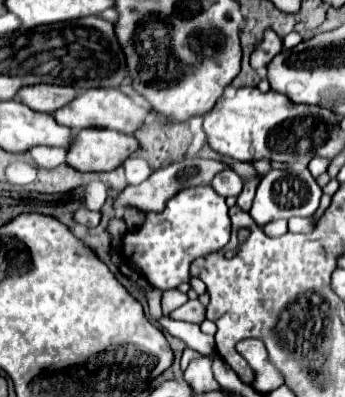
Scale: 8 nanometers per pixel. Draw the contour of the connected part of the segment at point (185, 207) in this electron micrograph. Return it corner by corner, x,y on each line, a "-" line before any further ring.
200,186
200,188
188,188
176,194
166,206
164,212
160,214
146,214
146,222
140,226
138,232
128,232
124,236
124,256
138,264
138,268
144,272
148,282
160,290
170,290
178,288
182,282
188,282
188,270
190,264
196,258
208,256
212,252
220,252
230,240
230,218
228,218
228,206
220,194
216,194
210,186

